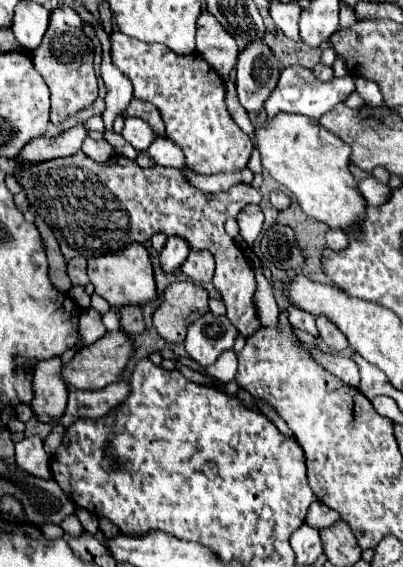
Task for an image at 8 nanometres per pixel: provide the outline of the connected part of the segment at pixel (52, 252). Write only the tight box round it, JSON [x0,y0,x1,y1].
[35,218,71,292]

